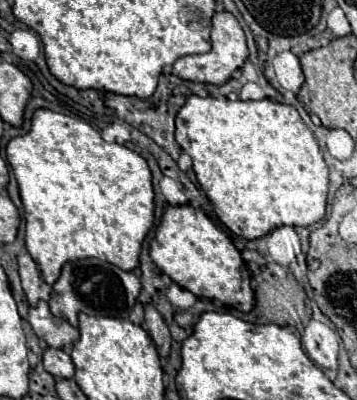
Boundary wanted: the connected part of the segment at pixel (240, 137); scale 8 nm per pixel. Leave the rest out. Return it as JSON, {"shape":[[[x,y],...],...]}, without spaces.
{"shape":[[[191,95],[175,119],[175,139],[193,159],[193,171],[207,193],[219,221],[243,239],[259,239],[281,225],[311,227],[325,217],[329,169],[317,139],[299,117],[297,109],[271,99],[231,101]]]}

